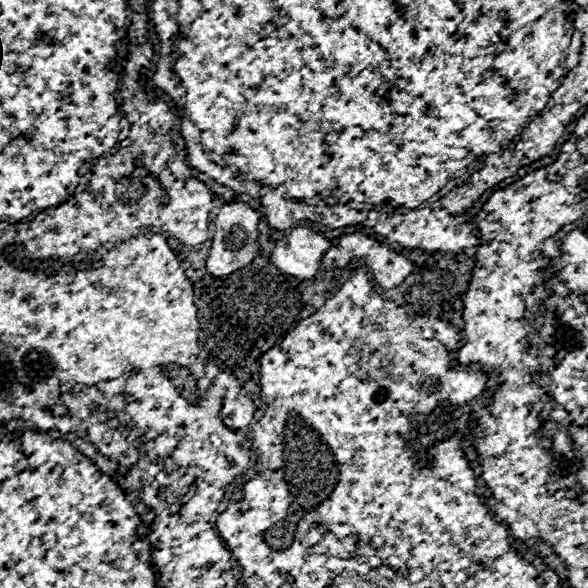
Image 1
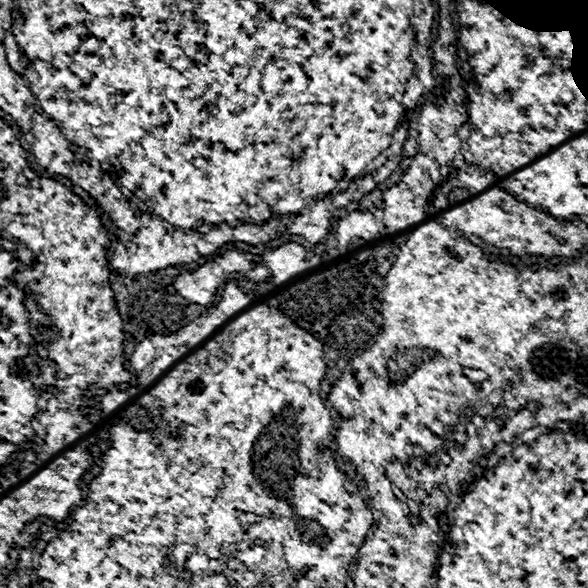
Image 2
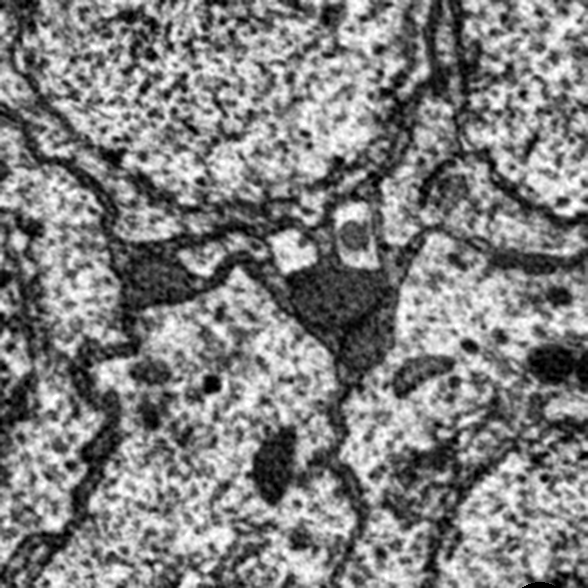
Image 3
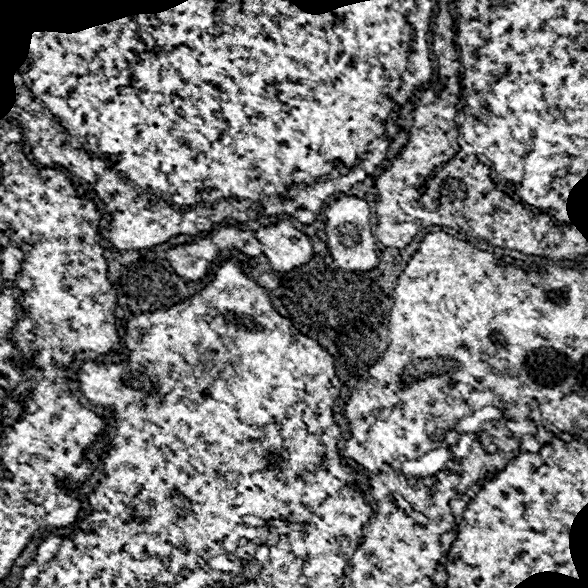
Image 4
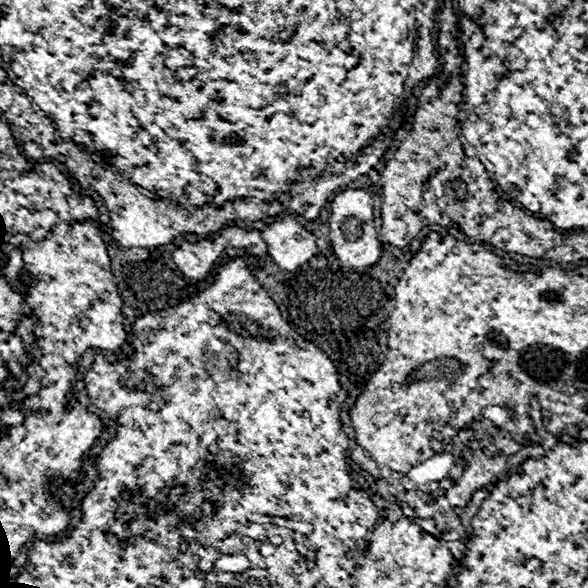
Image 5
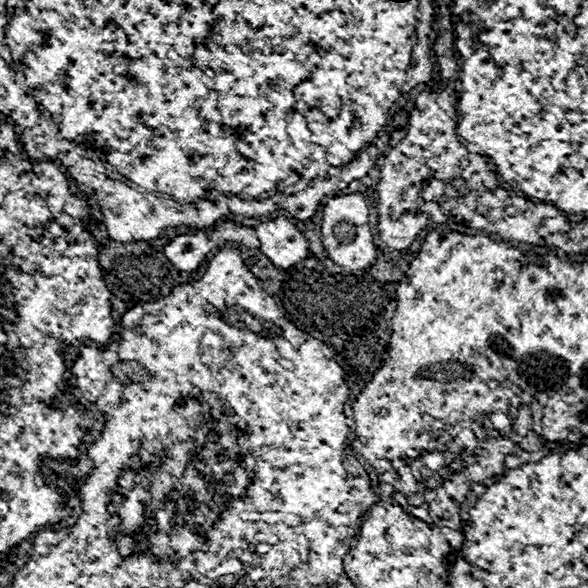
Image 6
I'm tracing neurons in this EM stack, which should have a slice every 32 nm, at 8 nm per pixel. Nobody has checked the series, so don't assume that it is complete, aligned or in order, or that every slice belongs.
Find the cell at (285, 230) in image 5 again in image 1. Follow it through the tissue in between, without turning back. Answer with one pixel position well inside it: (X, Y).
(298, 254)

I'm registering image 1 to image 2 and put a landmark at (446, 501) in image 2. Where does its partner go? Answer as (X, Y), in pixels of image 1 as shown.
(140, 501)

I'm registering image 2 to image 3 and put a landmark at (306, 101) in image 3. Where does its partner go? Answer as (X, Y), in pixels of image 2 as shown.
(318, 105)

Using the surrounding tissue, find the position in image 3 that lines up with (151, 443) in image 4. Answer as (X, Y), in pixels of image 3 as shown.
(150, 439)

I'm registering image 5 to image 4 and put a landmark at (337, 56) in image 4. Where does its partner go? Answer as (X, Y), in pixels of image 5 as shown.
(344, 53)

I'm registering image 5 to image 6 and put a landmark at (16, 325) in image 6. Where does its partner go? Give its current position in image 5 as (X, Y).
(26, 330)

